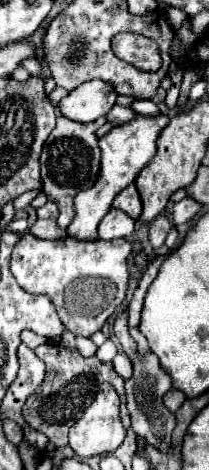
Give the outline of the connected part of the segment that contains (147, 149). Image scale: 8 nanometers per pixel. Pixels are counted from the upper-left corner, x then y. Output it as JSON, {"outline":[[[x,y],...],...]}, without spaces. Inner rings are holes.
{"outline":[[[137,114],[131,122],[115,126],[105,136],[99,138],[101,174],[99,174],[93,188],[85,190],[83,194],[77,194],[77,198],[75,198],[75,218],[67,228],[69,236],[81,238],[81,240],[95,240],[97,238],[97,226],[99,226],[101,218],[109,212],[113,198],[125,186],[129,186],[137,178],[137,174],[147,166],[147,162],[155,156],[157,138],[159,138],[161,130],[167,126],[167,122],[169,122],[169,116],[165,116],[165,114],[157,114],[157,116]]]}

